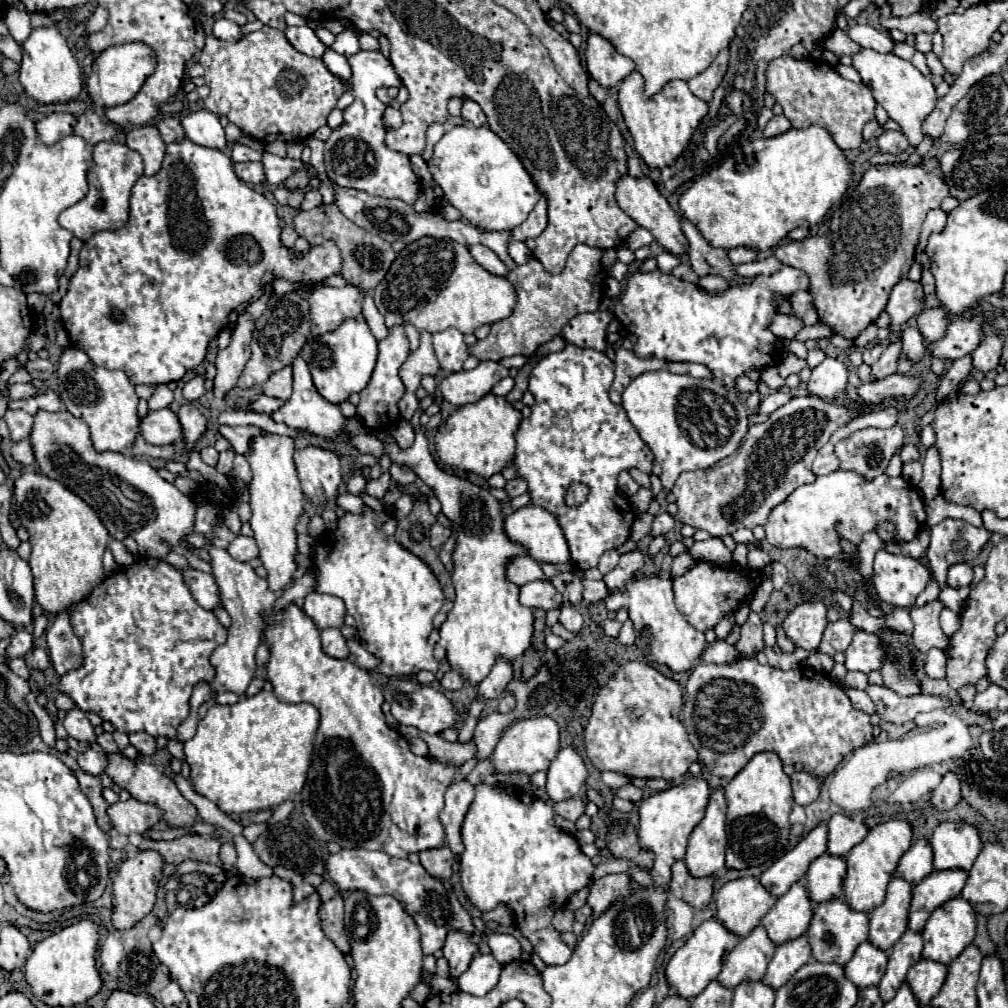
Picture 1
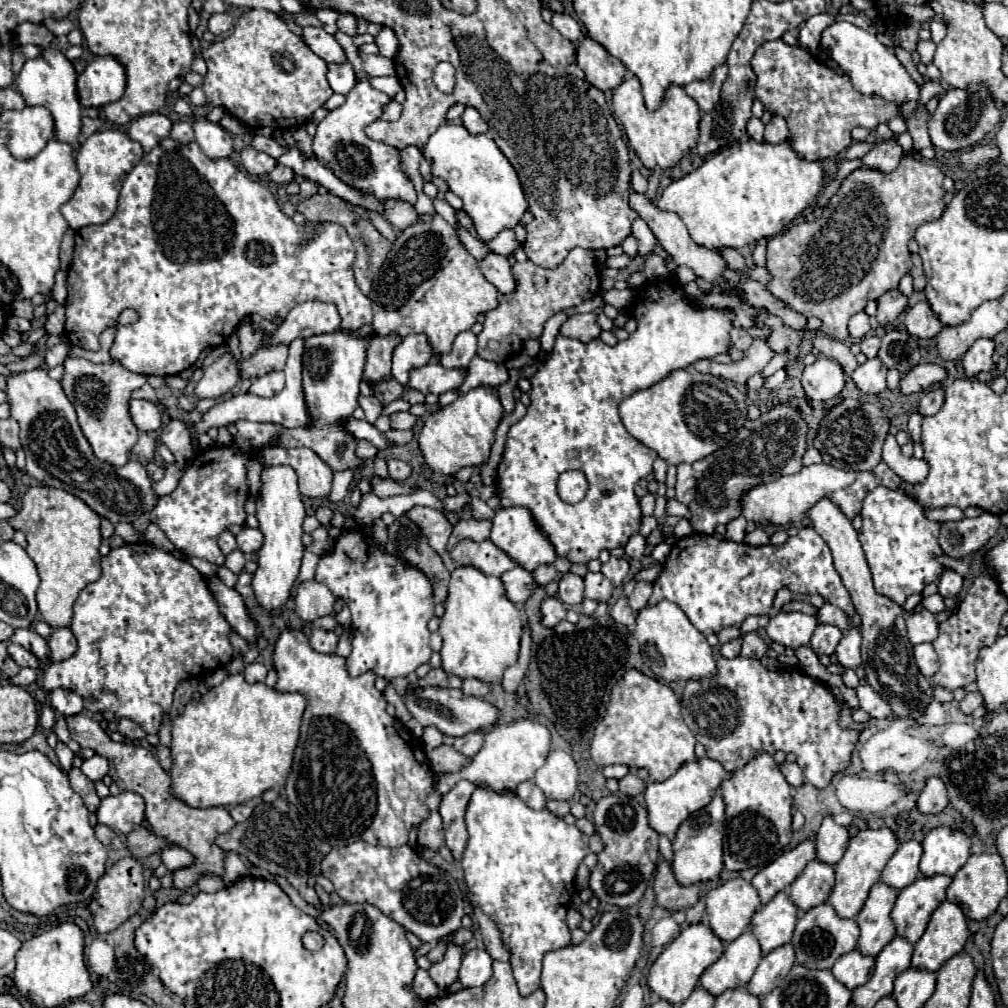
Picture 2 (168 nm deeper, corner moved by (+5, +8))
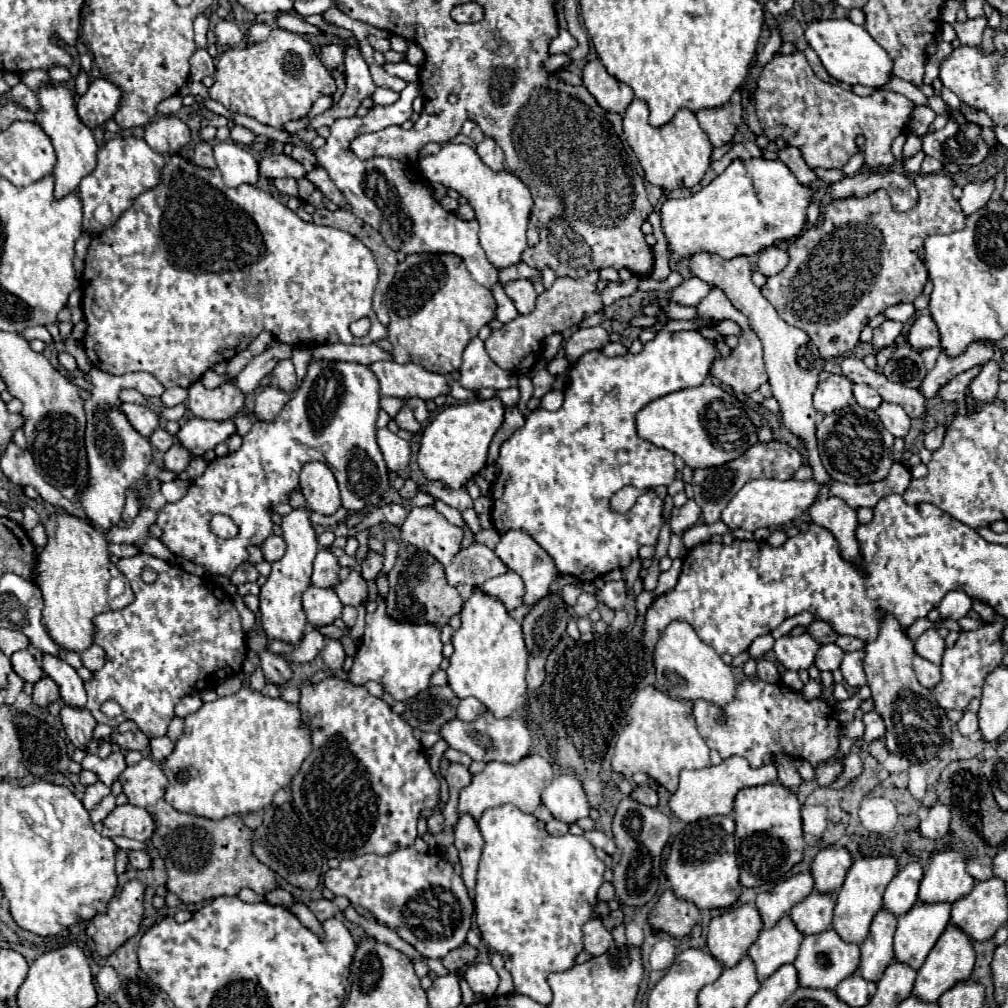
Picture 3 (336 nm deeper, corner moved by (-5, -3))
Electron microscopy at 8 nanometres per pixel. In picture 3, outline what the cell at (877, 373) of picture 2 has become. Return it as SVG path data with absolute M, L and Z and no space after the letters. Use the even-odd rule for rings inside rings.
M854 385L852 393L854 393L856 403L864 409L876 409L882 403L880 395L876 391L872 391L872 387L868 387L868 385Z

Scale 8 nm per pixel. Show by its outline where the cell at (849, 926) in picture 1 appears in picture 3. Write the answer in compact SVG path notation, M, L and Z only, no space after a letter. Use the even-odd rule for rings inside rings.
M828 929L820 935L804 937L798 957L794 961L800 987L816 987L816 989L834 989L840 981L850 977L858 969L858 965L860 965L860 947L842 941L834 929Z

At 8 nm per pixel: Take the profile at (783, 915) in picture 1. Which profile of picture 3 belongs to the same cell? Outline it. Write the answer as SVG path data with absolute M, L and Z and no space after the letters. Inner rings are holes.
M790 917L780 919L780 923L768 931L760 931L756 943L748 949L748 957L756 965L758 981L764 981L782 965L794 963L802 939L804 935L794 927Z

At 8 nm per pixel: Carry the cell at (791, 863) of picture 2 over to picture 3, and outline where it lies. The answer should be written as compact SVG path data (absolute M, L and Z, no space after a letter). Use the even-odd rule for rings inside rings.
M800 873L790 877L786 883L776 885L772 891L760 893L756 897L756 909L760 911L764 929L774 927L796 903L804 901L814 889L814 879L810 873Z

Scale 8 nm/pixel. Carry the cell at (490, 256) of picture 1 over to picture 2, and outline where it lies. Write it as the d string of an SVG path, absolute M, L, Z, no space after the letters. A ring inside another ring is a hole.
M488 252L482 260L480 260L480 270L484 274L484 278L488 282L492 282L502 294L508 294L508 292L514 292L516 288L516 282L512 278L512 272L510 272L510 264L504 256L496 254L496 252Z

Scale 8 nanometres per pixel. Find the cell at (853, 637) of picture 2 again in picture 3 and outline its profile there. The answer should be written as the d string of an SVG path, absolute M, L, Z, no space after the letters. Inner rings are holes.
M852 651L846 653L840 665L840 671L846 679L846 683L850 687L864 687L866 685L866 675L862 669L862 661L864 661L864 651Z

